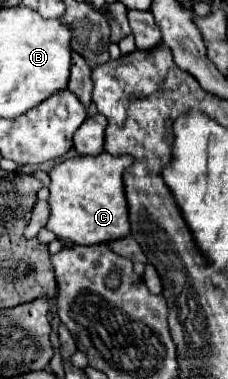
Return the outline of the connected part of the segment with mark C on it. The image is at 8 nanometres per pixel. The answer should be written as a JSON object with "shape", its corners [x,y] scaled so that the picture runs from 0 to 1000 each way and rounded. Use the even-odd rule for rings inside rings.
{"shape":[[[404,303],[325,351],[325,393],[377,414],[281,420],[211,451],[219,467],[219,573],[202,604],[219,604],[254,631],[298,631],[333,646],[430,646],[482,631],[526,631],[570,615],[570,588],[553,578],[553,520],[535,504],[535,451],[579,430],[570,409],[482,409],[456,393],[456,340],[465,309]]]}

